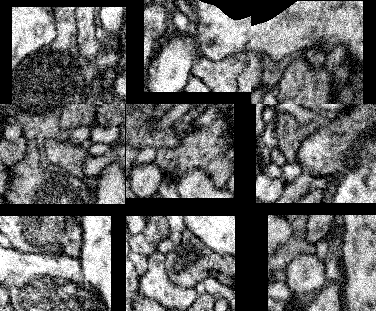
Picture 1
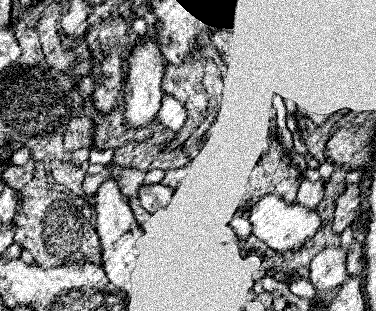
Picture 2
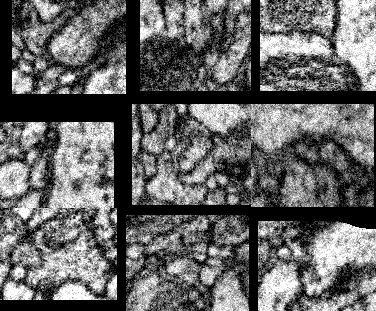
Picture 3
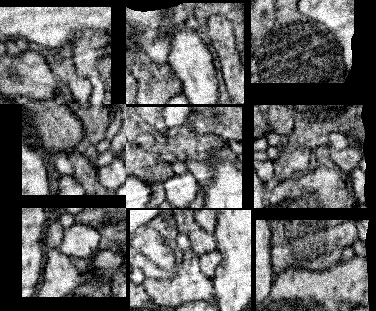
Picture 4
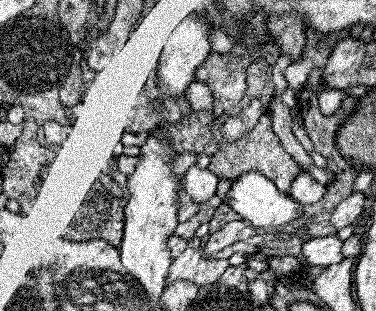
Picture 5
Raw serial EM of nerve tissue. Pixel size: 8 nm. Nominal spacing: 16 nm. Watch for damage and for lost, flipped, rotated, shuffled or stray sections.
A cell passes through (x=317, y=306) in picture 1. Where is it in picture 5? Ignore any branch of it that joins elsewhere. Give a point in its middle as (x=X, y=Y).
(x=334, y=286)

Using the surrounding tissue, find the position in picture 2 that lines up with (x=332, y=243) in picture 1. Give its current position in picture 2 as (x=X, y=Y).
(x=357, y=231)

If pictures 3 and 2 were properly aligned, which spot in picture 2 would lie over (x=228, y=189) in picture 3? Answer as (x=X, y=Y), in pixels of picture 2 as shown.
(x=274, y=294)

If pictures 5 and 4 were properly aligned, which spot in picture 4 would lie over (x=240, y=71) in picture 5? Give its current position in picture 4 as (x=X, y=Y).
(x=141, y=83)

